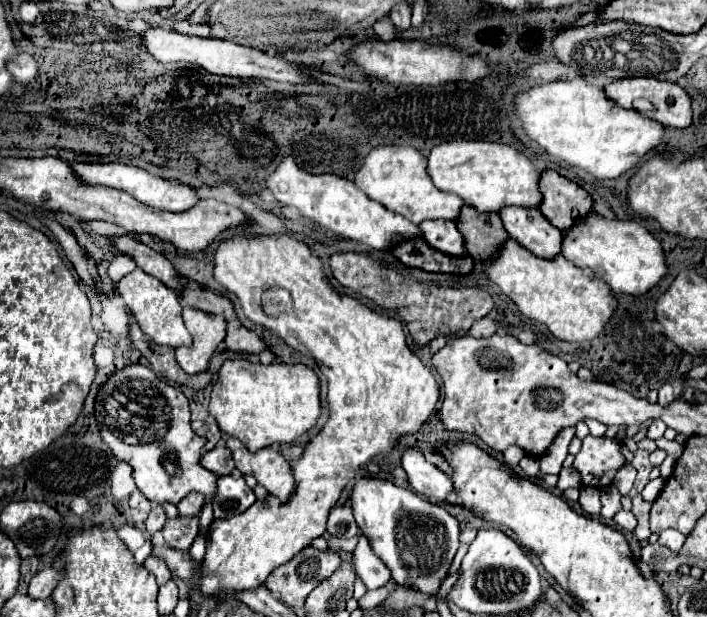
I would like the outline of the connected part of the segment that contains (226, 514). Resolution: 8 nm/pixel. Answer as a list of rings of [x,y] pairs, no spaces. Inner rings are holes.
[[[220,476],[214,492],[214,518],[230,518],[242,514],[256,502],[254,492],[248,488],[242,476]]]

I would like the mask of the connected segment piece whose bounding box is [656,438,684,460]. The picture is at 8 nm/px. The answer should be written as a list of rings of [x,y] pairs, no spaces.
[[[660,438],[660,440],[656,440],[656,444],[658,444],[658,448],[662,448],[668,456],[672,456],[674,460],[682,454],[682,450],[684,450],[684,446],[682,444],[678,444],[676,440],[666,440],[666,438]]]

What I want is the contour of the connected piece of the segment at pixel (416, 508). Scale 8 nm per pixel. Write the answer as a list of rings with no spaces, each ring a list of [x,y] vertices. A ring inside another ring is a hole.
[[[360,478],[350,502],[360,532],[370,540],[374,554],[388,566],[394,582],[428,596],[438,594],[458,550],[458,520],[416,492],[380,478]]]

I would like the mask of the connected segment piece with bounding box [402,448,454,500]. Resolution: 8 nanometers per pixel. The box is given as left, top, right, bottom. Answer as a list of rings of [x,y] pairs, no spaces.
[[[408,448],[404,452],[402,468],[408,474],[410,486],[418,494],[424,494],[432,500],[446,500],[446,496],[450,492],[454,492],[452,480],[444,472],[440,472],[436,466],[426,462],[422,452],[416,450],[416,448]]]

